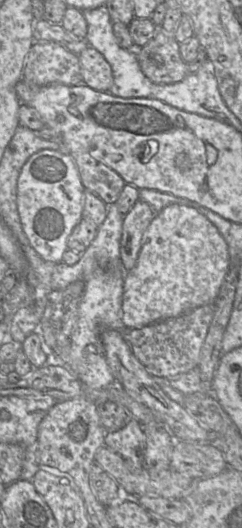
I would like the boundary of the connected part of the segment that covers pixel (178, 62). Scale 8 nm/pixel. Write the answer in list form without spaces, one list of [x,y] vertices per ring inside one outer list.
[[[157,26],[152,39],[136,52],[142,72],[156,84],[179,82],[189,74],[188,64],[180,55],[179,43],[162,26]]]

